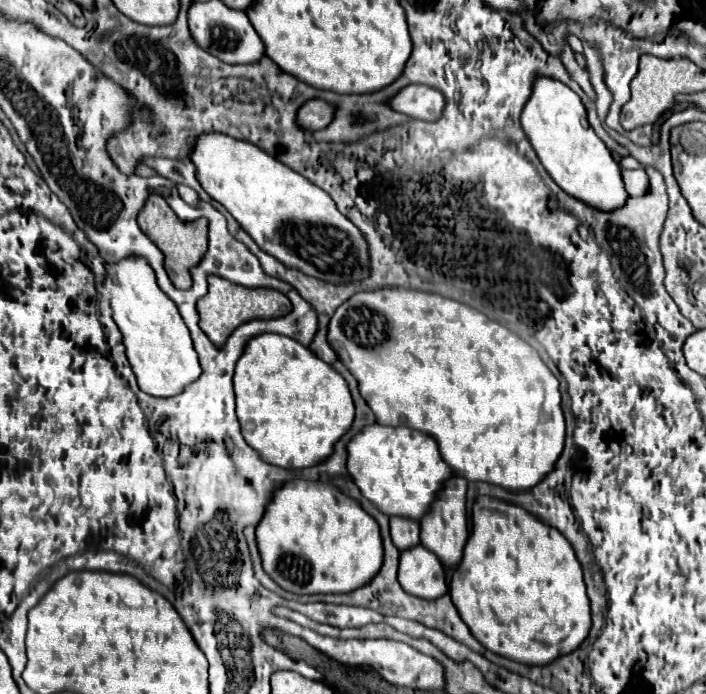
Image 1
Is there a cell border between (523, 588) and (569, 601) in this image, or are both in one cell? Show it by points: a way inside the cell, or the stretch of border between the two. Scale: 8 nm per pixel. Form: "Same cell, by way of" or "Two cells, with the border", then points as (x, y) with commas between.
Same cell, by way of (530, 574), (559, 578), (570, 600)

